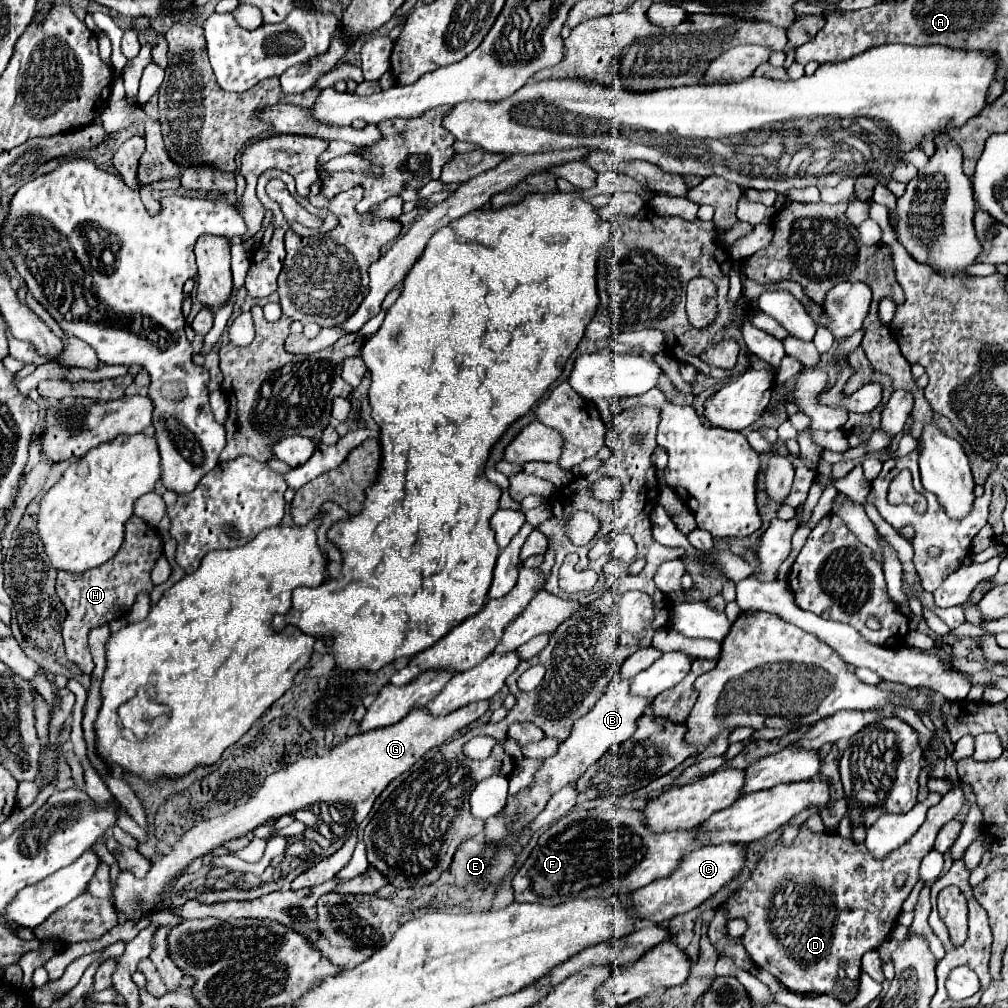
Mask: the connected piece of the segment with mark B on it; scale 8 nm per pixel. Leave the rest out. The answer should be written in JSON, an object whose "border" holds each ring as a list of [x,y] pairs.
{"border":[[[631,679],[611,683],[607,691],[601,695],[601,699],[595,703],[595,707],[573,725],[573,733],[569,735],[567,741],[559,745],[559,751],[553,757],[547,757],[543,761],[543,767],[535,773],[533,783],[525,791],[517,793],[515,797],[509,797],[505,809],[499,815],[485,821],[483,837],[487,843],[499,843],[509,833],[521,831],[529,821],[537,817],[537,813],[547,805],[553,793],[557,793],[561,787],[569,783],[575,783],[589,769],[589,765],[601,759],[613,745],[623,743],[635,733],[637,719],[645,713],[651,701],[647,697],[633,697],[633,693],[629,693],[629,681]]]}

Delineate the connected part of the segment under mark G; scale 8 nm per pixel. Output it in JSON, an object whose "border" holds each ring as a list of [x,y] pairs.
{"border":[[[481,701],[481,703],[471,703],[467,707],[461,707],[461,709],[455,709],[453,713],[447,713],[447,715],[441,715],[441,717],[433,717],[433,713],[427,713],[427,707],[421,707],[421,709],[413,709],[409,711],[409,717],[403,717],[397,725],[389,725],[385,729],[373,729],[373,733],[357,733],[357,735],[351,735],[345,743],[339,743],[335,745],[327,755],[323,757],[301,757],[297,759],[293,765],[269,775],[265,781],[263,781],[263,787],[259,789],[257,795],[253,795],[245,805],[241,807],[235,807],[233,811],[225,813],[225,815],[219,815],[219,817],[213,817],[213,819],[207,819],[207,821],[201,821],[197,825],[193,825],[189,829],[189,833],[185,833],[181,837],[181,841],[177,841],[171,851],[163,857],[157,857],[151,865],[151,871],[145,875],[145,879],[137,879],[133,877],[131,873],[123,871],[115,883],[115,889],[113,889],[113,905],[119,913],[123,913],[127,919],[133,919],[137,921],[141,917],[143,911],[153,911],[159,907],[163,910],[165,907],[173,907],[173,905],[167,905],[165,901],[155,902],[153,897],[155,897],[155,887],[157,887],[157,895],[161,897],[161,891],[165,893],[165,887],[171,885],[171,881],[175,881],[189,865],[193,859],[197,857],[205,857],[209,855],[215,847],[219,845],[225,845],[227,841],[231,839],[237,839],[237,837],[243,837],[251,831],[255,831],[259,825],[267,823],[269,819],[279,819],[281,815],[287,815],[287,813],[295,813],[297,809],[311,809],[313,805],[317,803],[327,803],[327,805],[349,805],[353,807],[355,811],[355,823],[359,825],[367,813],[371,811],[375,799],[383,793],[383,789],[395,779],[399,777],[401,773],[405,773],[419,757],[423,757],[429,749],[441,745],[443,741],[447,741],[453,733],[465,729],[467,725],[471,725],[475,719],[479,719],[487,709],[489,709],[491,701]]]}

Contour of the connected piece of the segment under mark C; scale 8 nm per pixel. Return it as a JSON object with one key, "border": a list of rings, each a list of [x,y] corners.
{"border":[[[721,843],[721,845],[709,845],[705,849],[691,851],[689,855],[683,857],[681,867],[665,879],[657,879],[637,891],[631,893],[633,907],[637,909],[637,915],[643,917],[645,921],[653,923],[663,923],[675,915],[687,913],[695,907],[699,907],[703,901],[713,897],[721,887],[731,883],[741,869],[747,863],[747,845],[737,845],[737,843]]]}

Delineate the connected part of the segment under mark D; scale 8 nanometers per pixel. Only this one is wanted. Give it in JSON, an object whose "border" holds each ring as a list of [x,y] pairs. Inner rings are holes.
{"border":[[[961,785],[951,789],[947,795],[943,795],[941,803],[931,807],[927,811],[925,823],[919,827],[919,831],[899,849],[895,849],[885,859],[873,859],[863,843],[841,839],[839,835],[813,835],[809,829],[801,829],[795,837],[791,847],[783,847],[781,841],[765,853],[765,857],[759,861],[757,869],[753,871],[751,879],[741,885],[739,891],[735,891],[727,899],[729,917],[745,917],[747,919],[747,931],[745,931],[745,949],[751,959],[755,959],[755,965],[775,975],[789,991],[795,993],[831,993],[833,981],[837,979],[837,971],[845,969],[847,979],[845,985],[849,987],[847,993],[843,993],[839,999],[843,1003],[849,1003],[855,995],[855,987],[861,975],[861,957],[863,953],[871,949],[879,949],[881,943],[891,933],[901,903],[917,883],[917,871],[921,859],[933,849],[933,841],[937,837],[937,831],[951,821],[959,809],[963,807],[965,791]],[[903,873],[907,875],[905,885],[897,887],[895,877]]]}

